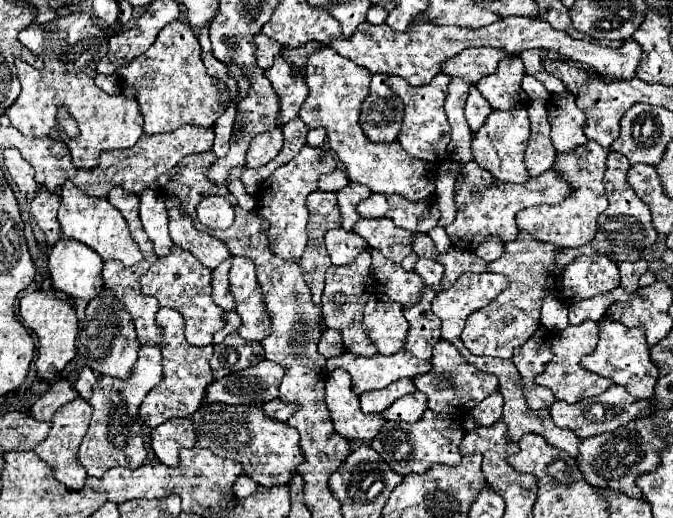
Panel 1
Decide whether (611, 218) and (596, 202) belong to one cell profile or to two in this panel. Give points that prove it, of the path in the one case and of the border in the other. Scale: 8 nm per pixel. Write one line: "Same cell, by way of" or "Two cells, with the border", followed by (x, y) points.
Two cells, with the border (558, 247), (581, 247), (590, 243), (595, 237), (598, 217), (608, 206), (603, 178), (606, 170), (606, 159), (612, 151)

